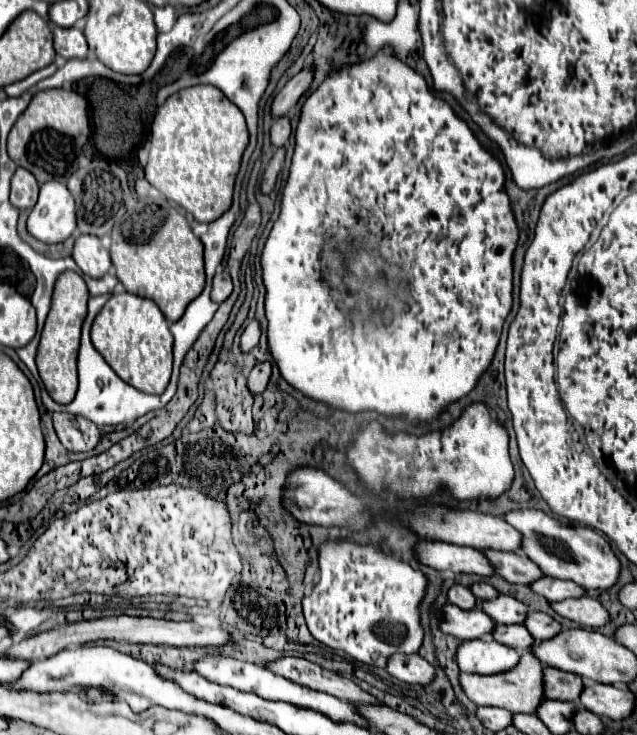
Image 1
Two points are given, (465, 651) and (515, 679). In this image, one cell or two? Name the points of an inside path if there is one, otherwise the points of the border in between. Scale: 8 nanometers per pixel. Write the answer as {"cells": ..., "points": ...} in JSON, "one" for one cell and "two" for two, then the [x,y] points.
{"cells":"two","points":[[461,673],[479,674],[480,676],[491,676],[494,674],[509,672],[518,665],[518,662],[521,658],[520,652]]}

